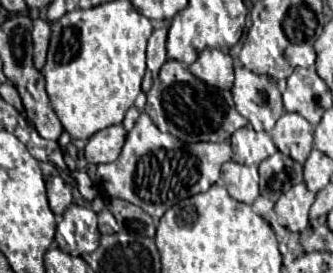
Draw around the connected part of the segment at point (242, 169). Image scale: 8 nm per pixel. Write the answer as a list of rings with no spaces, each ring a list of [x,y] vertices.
[[[226,161],[222,165],[222,179],[226,183],[228,193],[242,203],[252,205],[258,193],[258,171],[256,167],[240,165],[236,161]]]

